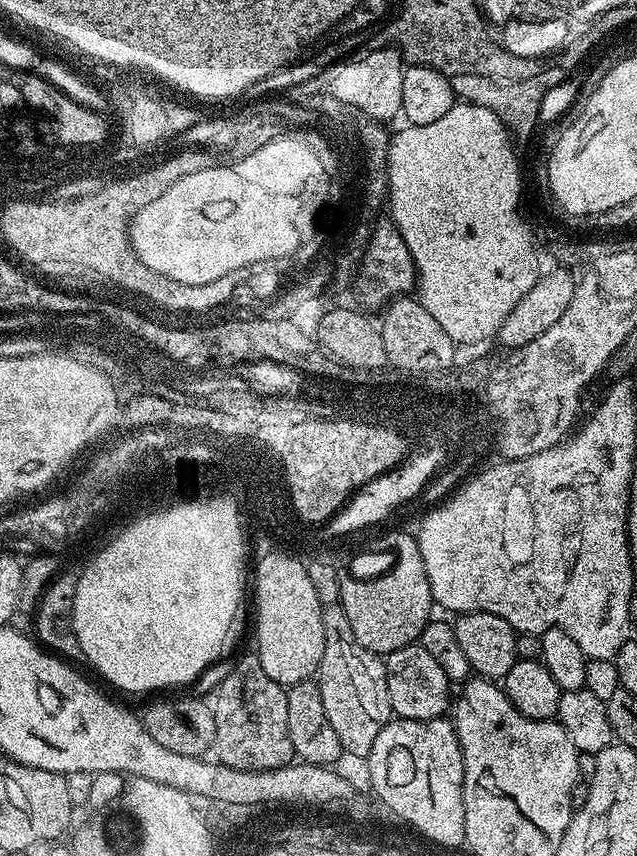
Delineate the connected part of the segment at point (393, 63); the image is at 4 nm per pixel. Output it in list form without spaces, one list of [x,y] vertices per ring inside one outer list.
[[[395,46],[376,48],[365,56],[353,55],[339,64],[328,64],[320,76],[319,87],[347,105],[356,106],[364,118],[371,121],[387,122],[401,115],[402,78],[406,67],[402,53]]]

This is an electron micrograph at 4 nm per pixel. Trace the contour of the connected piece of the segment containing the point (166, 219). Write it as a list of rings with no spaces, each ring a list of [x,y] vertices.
[[[206,169],[196,174],[189,174],[174,182],[174,186],[162,198],[157,198],[150,206],[146,206],[141,213],[132,220],[128,229],[128,238],[131,240],[134,254],[145,263],[150,270],[156,270],[160,274],[166,274],[166,278],[174,278],[174,282],[186,282],[187,284],[205,284],[214,282],[214,278],[222,278],[222,274],[230,274],[239,268],[249,268],[252,263],[260,262],[260,256],[280,256],[283,252],[292,252],[296,248],[298,230],[292,225],[287,207],[275,204],[266,199],[266,194],[252,192],[242,183],[242,178],[232,176],[232,172],[208,172]]]

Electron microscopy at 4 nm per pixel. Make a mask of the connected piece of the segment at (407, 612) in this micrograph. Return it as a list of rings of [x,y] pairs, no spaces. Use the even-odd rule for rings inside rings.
[[[408,534],[400,540],[400,550],[395,553],[396,564],[384,576],[371,580],[356,580],[355,577],[344,574],[340,578],[340,602],[346,610],[346,618],[350,622],[350,630],[354,630],[354,638],[366,646],[366,650],[375,652],[384,658],[396,650],[401,650],[408,644],[415,644],[420,639],[422,630],[428,621],[433,619],[434,601],[430,582],[426,578],[426,566],[422,566],[422,554],[416,545],[415,535]]]

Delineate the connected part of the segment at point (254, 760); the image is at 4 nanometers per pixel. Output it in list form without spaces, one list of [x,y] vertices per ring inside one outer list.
[[[244,656],[224,677],[216,688],[216,700],[211,701],[216,727],[216,743],[219,763],[245,772],[267,772],[291,765],[294,760],[290,730],[286,722],[285,685],[274,682],[266,670],[262,670],[260,657]]]

